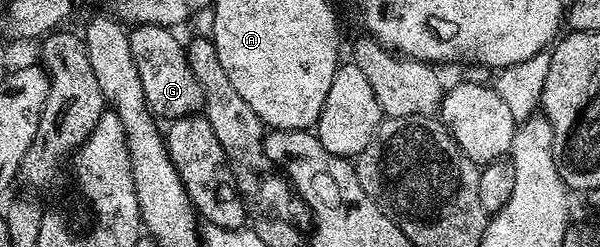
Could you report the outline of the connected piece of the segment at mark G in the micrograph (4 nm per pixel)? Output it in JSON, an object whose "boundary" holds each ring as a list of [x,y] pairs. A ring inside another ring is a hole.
{"boundary":[[[136,25],[129,33],[129,51],[133,51],[133,63],[137,63],[137,75],[141,75],[141,91],[145,91],[147,108],[159,119],[189,117],[203,109],[201,86],[186,62],[184,42],[171,33],[165,25]]]}

